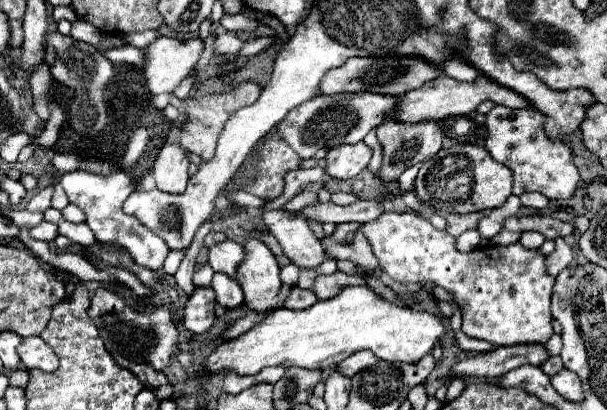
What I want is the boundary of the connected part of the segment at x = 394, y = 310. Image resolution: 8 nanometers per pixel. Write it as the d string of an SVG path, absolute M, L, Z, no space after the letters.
M348 286L342 288L334 298L318 300L314 306L304 310L272 310L262 324L218 346L204 362L204 370L232 370L240 376L246 376L258 374L266 366L328 368L336 366L358 350L370 350L376 358L388 362L416 364L446 334L448 328L440 316L418 312L408 306L394 306L366 286Z

